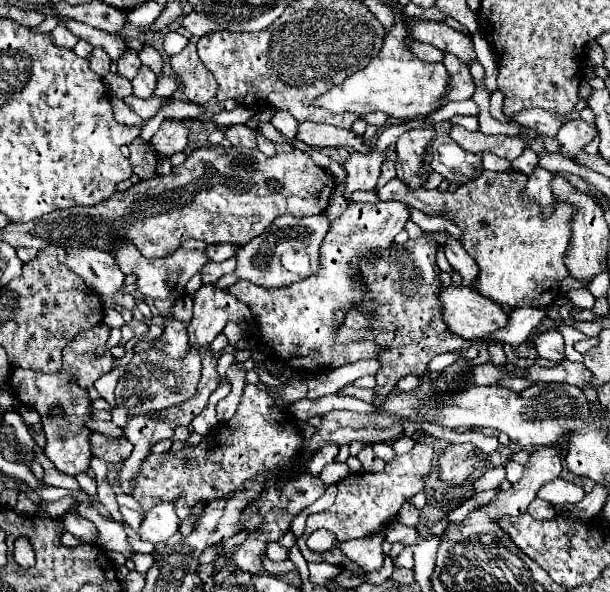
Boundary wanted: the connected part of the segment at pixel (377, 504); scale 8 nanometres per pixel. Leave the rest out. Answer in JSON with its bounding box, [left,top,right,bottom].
[297,442,433,576]

